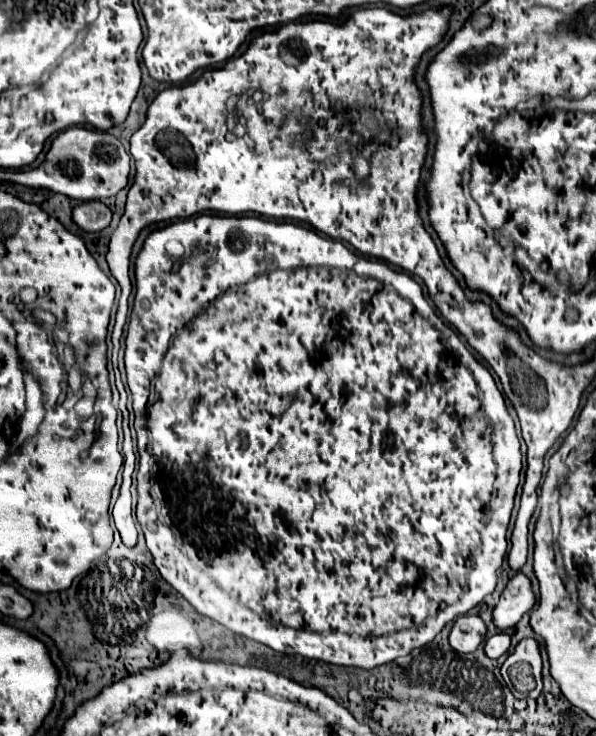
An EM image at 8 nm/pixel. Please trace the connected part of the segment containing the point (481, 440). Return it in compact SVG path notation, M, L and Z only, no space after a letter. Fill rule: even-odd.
M198 215L152 231L136 257L134 275L136 297L128 323L124 361L140 453L136 517L160 575L198 613L278 653L302 655L346 667L376 669L412 653L396 649L418 649L432 643L450 621L466 615L494 591L498 569L508 549L506 531L522 467L520 441L492 375L434 313L422 295L422 287L412 277L392 271L382 261L366 259L340 241L312 229L234 215ZM170 241L178 241L184 253L170 255L166 249Z

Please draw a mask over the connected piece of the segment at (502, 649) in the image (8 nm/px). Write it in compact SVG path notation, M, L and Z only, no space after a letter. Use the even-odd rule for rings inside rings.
M496 633L490 639L486 639L486 655L490 659L498 659L506 655L510 649L510 635L508 633Z

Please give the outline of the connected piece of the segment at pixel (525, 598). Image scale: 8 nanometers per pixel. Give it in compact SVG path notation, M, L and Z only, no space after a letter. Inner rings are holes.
M516 573L506 589L502 591L496 607L494 607L494 623L502 631L514 627L524 613L528 613L536 605L536 595L532 591L532 581L524 573Z

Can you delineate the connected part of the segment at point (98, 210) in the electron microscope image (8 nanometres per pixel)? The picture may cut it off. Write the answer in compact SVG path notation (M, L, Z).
M86 201L74 207L74 221L84 231L102 231L112 221L112 211L100 201Z

